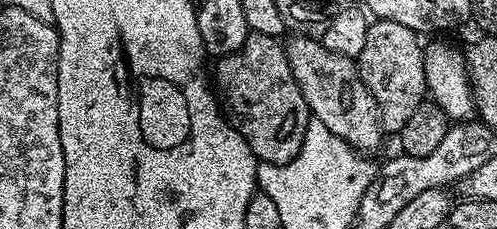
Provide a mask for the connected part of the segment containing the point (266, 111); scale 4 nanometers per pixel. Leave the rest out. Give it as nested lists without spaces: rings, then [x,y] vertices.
[[[249,33],[244,47],[240,47],[240,51],[232,55],[221,58],[217,65],[216,93],[230,124],[238,129],[242,138],[250,144],[259,162],[267,165],[286,165],[300,151],[304,143],[304,131],[312,119],[312,114],[292,75],[292,67],[288,67],[288,55],[283,42],[277,37]]]

